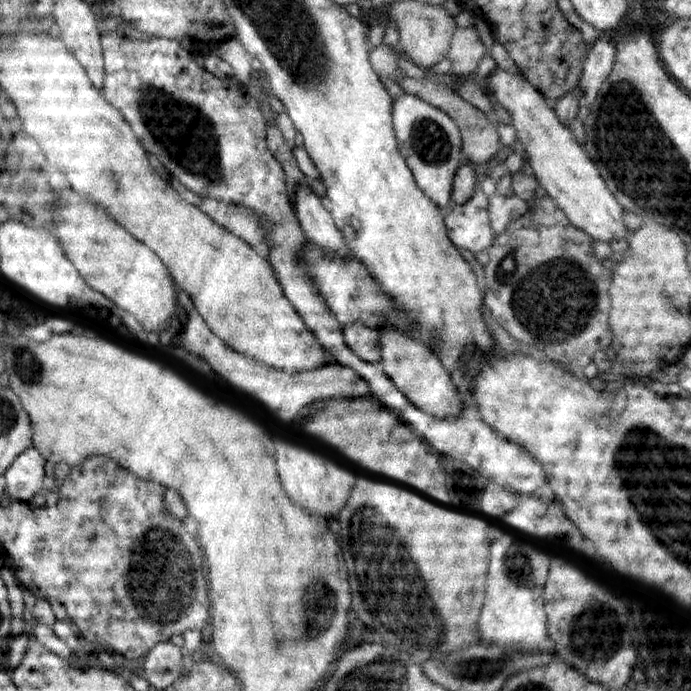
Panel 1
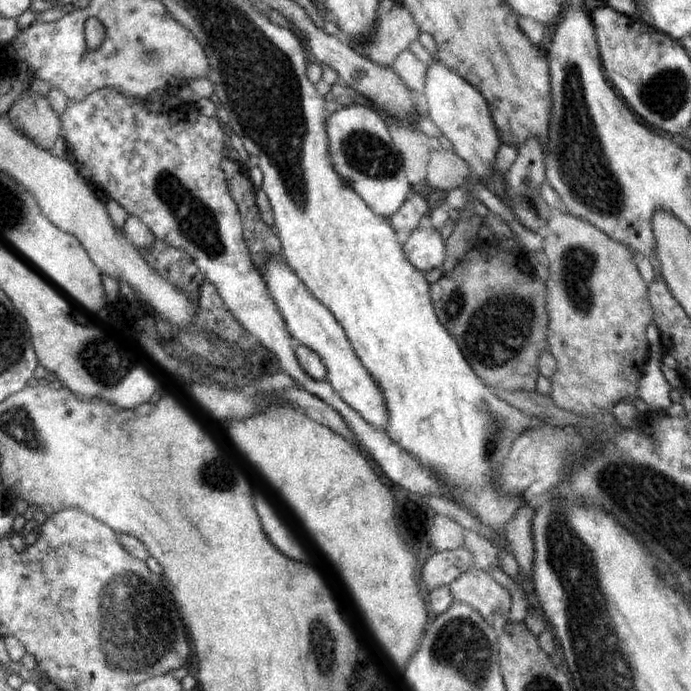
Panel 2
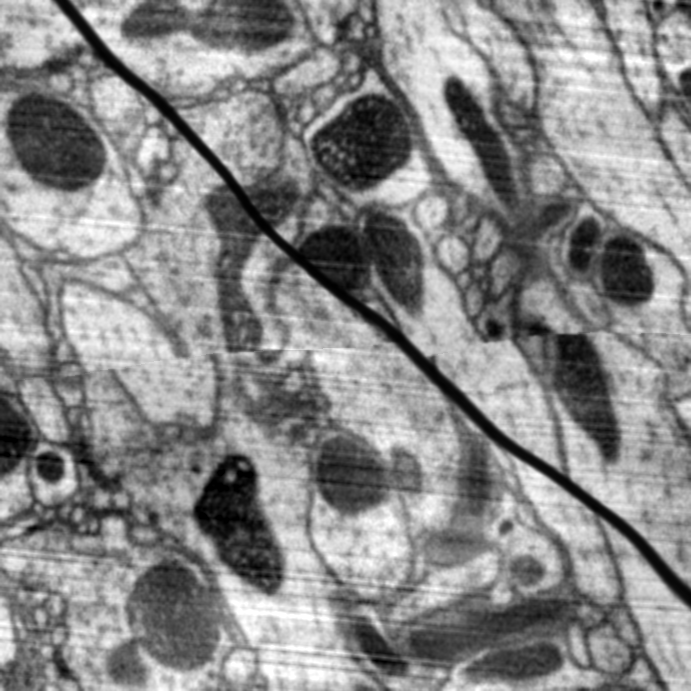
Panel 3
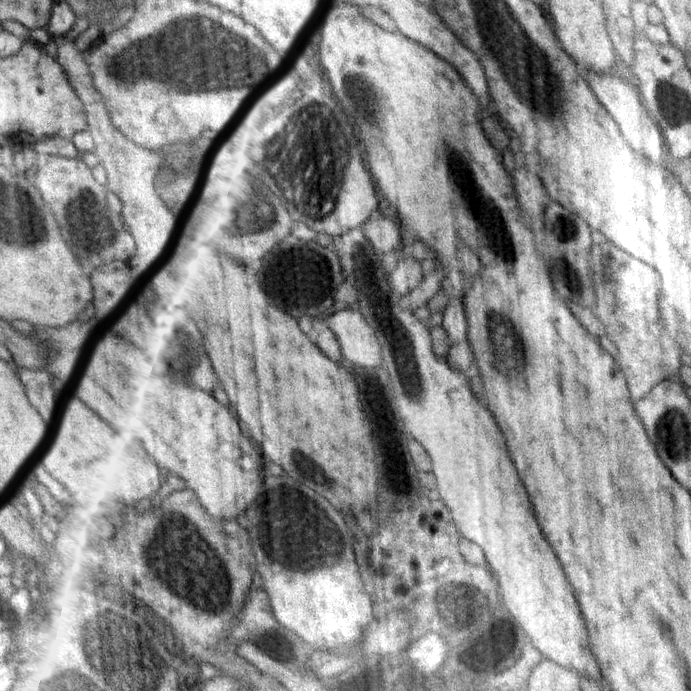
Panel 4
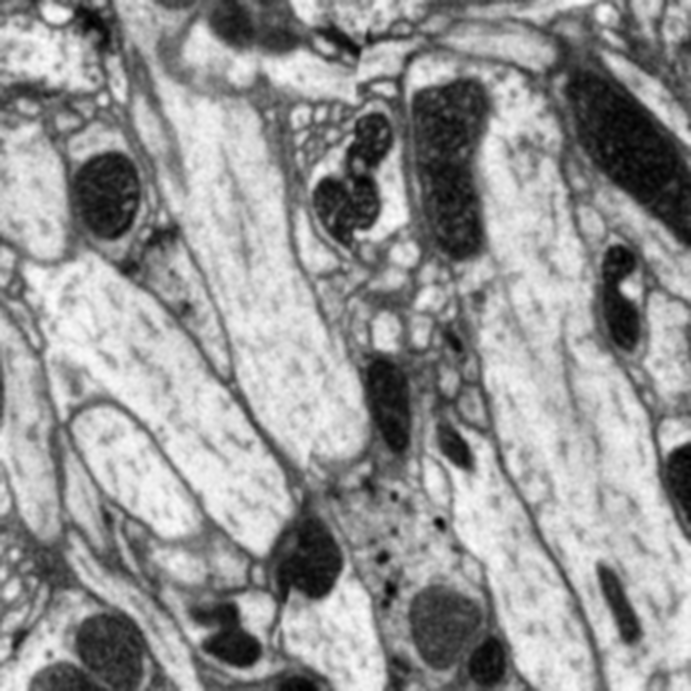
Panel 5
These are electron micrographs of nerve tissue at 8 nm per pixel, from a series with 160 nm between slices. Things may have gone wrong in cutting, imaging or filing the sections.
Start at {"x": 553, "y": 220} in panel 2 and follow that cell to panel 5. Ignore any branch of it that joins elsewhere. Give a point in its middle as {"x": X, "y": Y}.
{"x": 668, "y": 361}

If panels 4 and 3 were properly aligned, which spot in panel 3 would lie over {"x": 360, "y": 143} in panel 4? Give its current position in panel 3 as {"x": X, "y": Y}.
{"x": 412, "y": 136}

